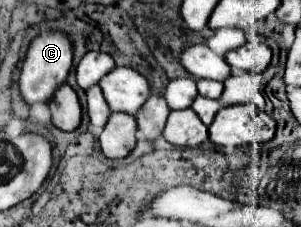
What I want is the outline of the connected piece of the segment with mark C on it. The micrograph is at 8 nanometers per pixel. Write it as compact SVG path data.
M42 31L38 33L26 51L26 59L22 63L20 71L20 93L26 99L26 103L36 103L36 101L48 101L54 95L54 89L58 89L68 71L72 67L72 41L64 31Z

